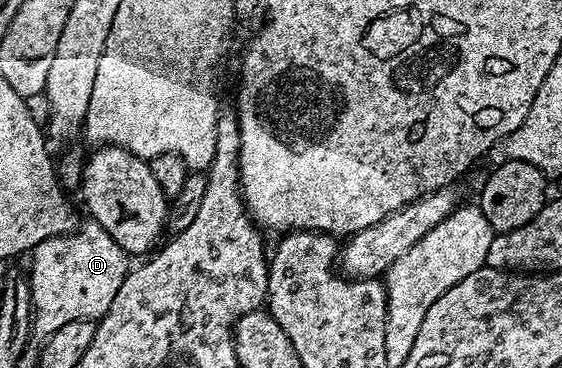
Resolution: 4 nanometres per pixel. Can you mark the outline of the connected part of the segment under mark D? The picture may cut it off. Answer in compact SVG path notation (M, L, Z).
M86 220L74 233L61 237L50 237L35 245L31 251L33 265L29 290L32 308L35 314L32 320L32 334L48 337L65 326L77 321L97 321L110 312L110 307L119 293L120 287L129 272L128 254L112 239L100 225L93 220Z

